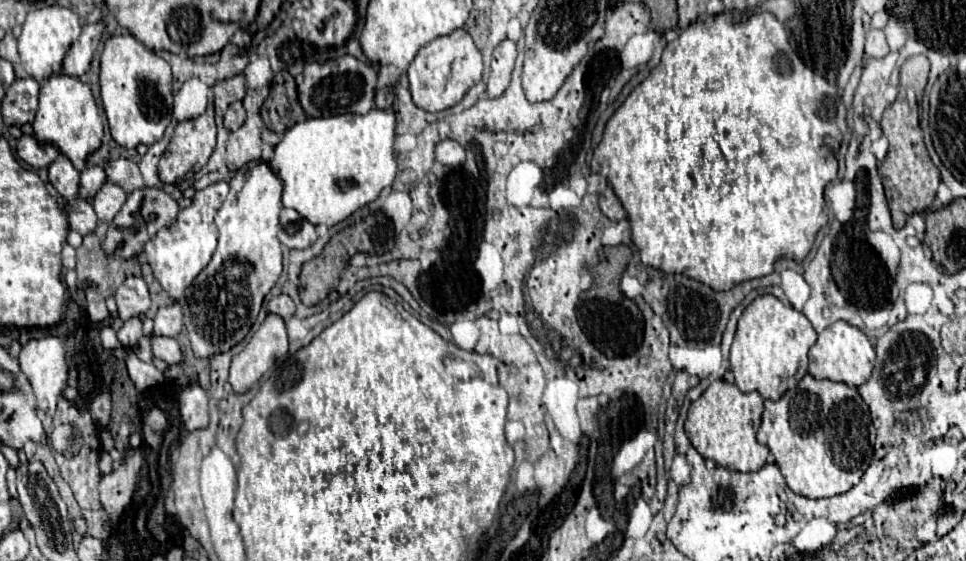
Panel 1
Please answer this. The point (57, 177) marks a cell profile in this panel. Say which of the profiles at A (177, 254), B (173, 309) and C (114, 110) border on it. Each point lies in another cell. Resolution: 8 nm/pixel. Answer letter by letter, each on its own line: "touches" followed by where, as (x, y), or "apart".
A: apart
B: apart
C: apart

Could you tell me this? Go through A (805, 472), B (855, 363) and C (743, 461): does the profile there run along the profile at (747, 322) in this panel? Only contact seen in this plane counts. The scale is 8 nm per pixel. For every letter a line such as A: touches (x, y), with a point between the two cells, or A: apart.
A: touches (786, 390)
B: touches (808, 351)
C: touches (749, 391)

